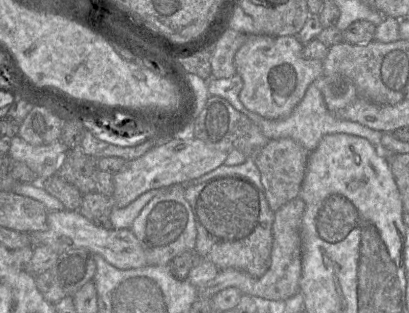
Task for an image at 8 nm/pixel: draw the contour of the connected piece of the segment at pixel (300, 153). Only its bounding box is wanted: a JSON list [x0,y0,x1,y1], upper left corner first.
[254,138,310,212]

